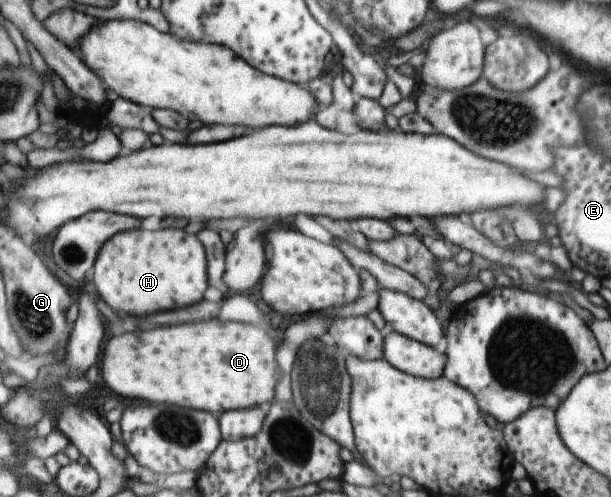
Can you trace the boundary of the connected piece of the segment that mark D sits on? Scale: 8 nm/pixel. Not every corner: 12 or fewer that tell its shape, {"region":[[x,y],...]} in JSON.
{"region":[[205,320],[110,334],[127,400],[207,412],[273,401],[273,340]]}

